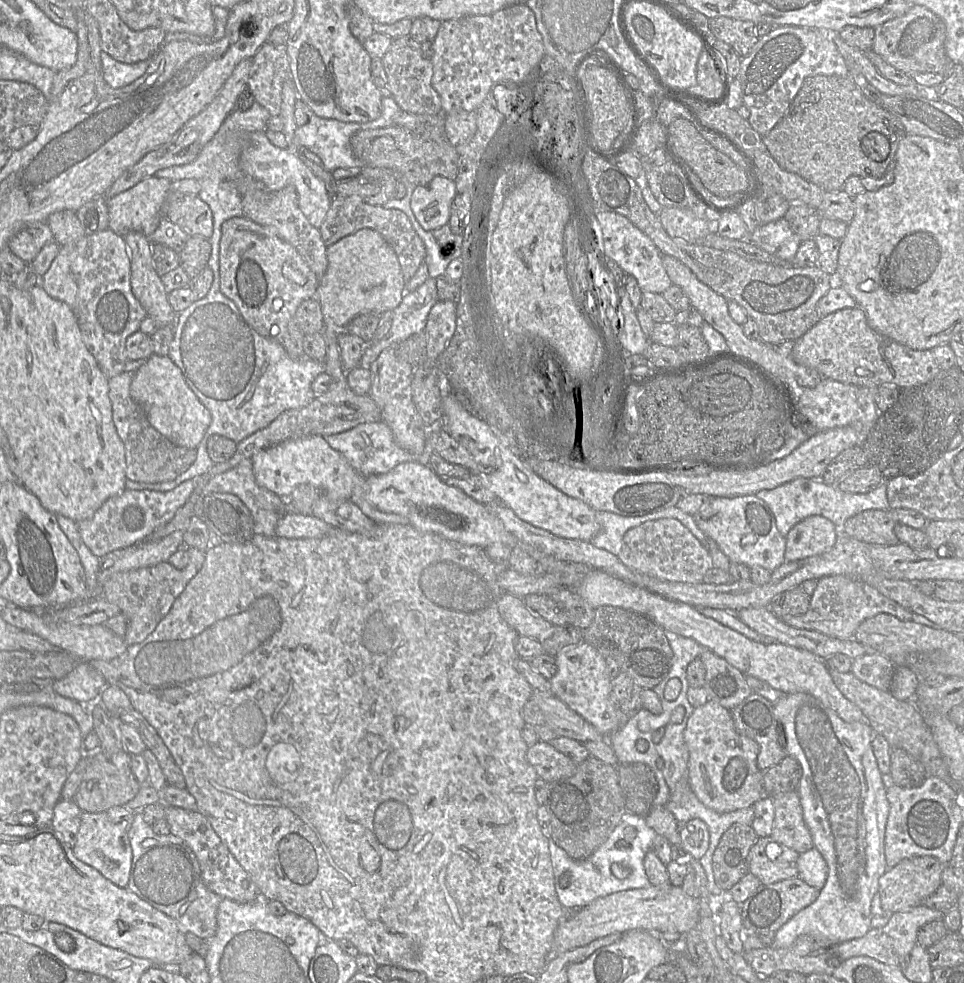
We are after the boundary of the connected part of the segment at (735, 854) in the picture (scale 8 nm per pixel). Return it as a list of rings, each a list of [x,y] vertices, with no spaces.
[[[742,823],[732,824],[722,834],[712,856],[714,880],[722,892],[749,873],[748,856],[757,839],[752,826]]]

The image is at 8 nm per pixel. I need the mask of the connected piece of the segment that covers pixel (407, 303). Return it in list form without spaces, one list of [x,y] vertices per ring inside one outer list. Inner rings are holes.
[[[429,277],[414,291],[406,291],[399,306],[393,310],[393,318],[389,331],[383,338],[375,340],[373,337],[373,339],[366,344],[360,366],[369,368],[384,349],[396,347],[412,335],[424,332],[429,312],[438,300],[435,278]]]

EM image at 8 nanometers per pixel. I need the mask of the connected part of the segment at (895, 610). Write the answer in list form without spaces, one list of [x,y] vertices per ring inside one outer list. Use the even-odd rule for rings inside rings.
[[[828,575],[817,580],[805,614],[786,616],[781,620],[792,627],[818,631],[834,638],[851,639],[864,620],[882,613],[893,615],[902,621],[911,621],[912,616],[911,611],[884,596],[865,581],[844,575]]]

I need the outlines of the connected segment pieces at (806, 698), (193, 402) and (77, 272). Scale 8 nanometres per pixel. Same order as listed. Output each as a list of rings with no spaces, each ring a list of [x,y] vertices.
[[[784,693],[772,704],[785,753],[795,758],[802,769],[796,791],[813,846],[825,860],[828,873],[817,899],[796,913],[775,932],[771,946],[776,949],[787,949],[798,937],[809,935],[821,948],[830,948],[845,941],[861,938],[871,929],[872,899],[877,894],[879,878],[888,869],[884,855],[884,837],[889,802],[886,796],[887,787],[883,783],[871,747],[874,731],[868,722],[842,720],[833,710],[806,693]]]
[[[152,354],[134,373],[130,385],[130,395],[142,408],[150,424],[164,437],[178,446],[196,448],[211,423],[209,410],[199,401],[189,388],[181,370],[168,356]]]
[[[110,229],[88,233],[83,238],[60,247],[48,271],[39,284],[53,298],[65,302],[74,312],[84,345],[93,355],[102,372],[109,379],[124,372],[128,360],[125,353],[127,338],[139,331],[147,313],[131,288],[131,263],[124,236]]]

